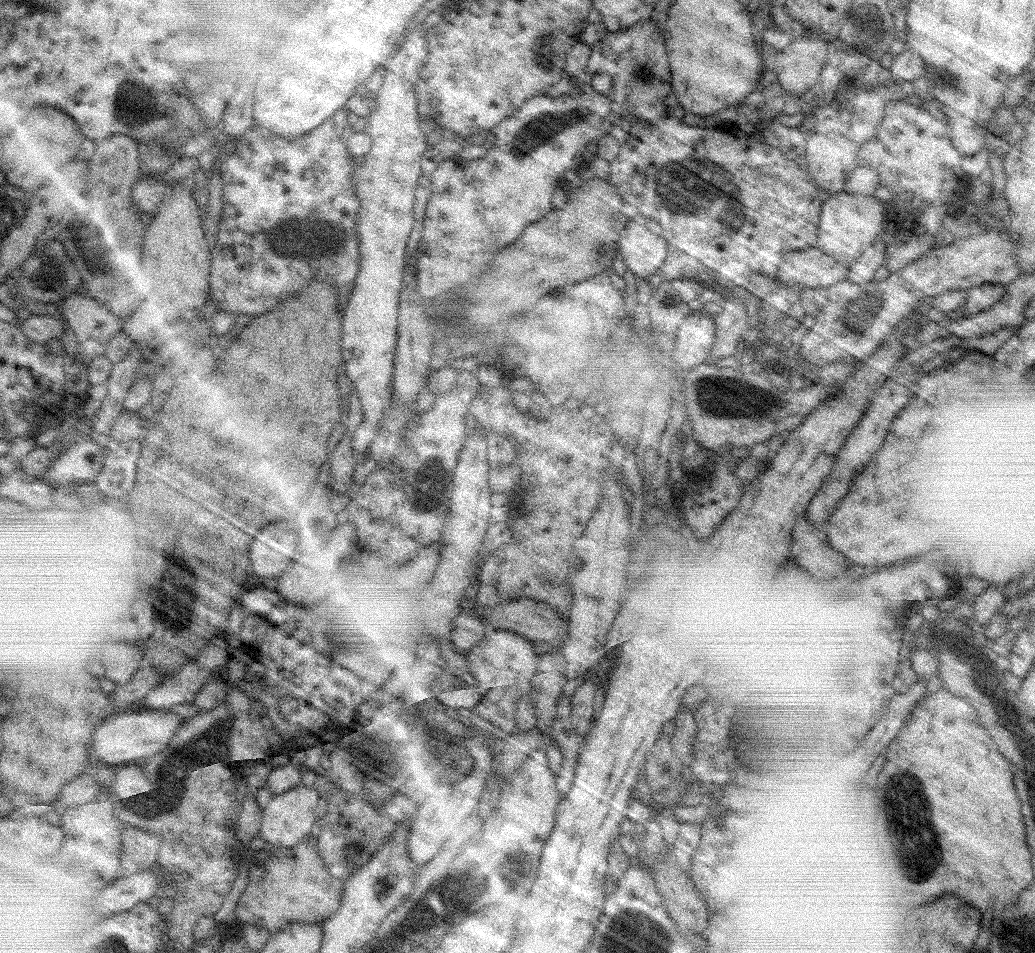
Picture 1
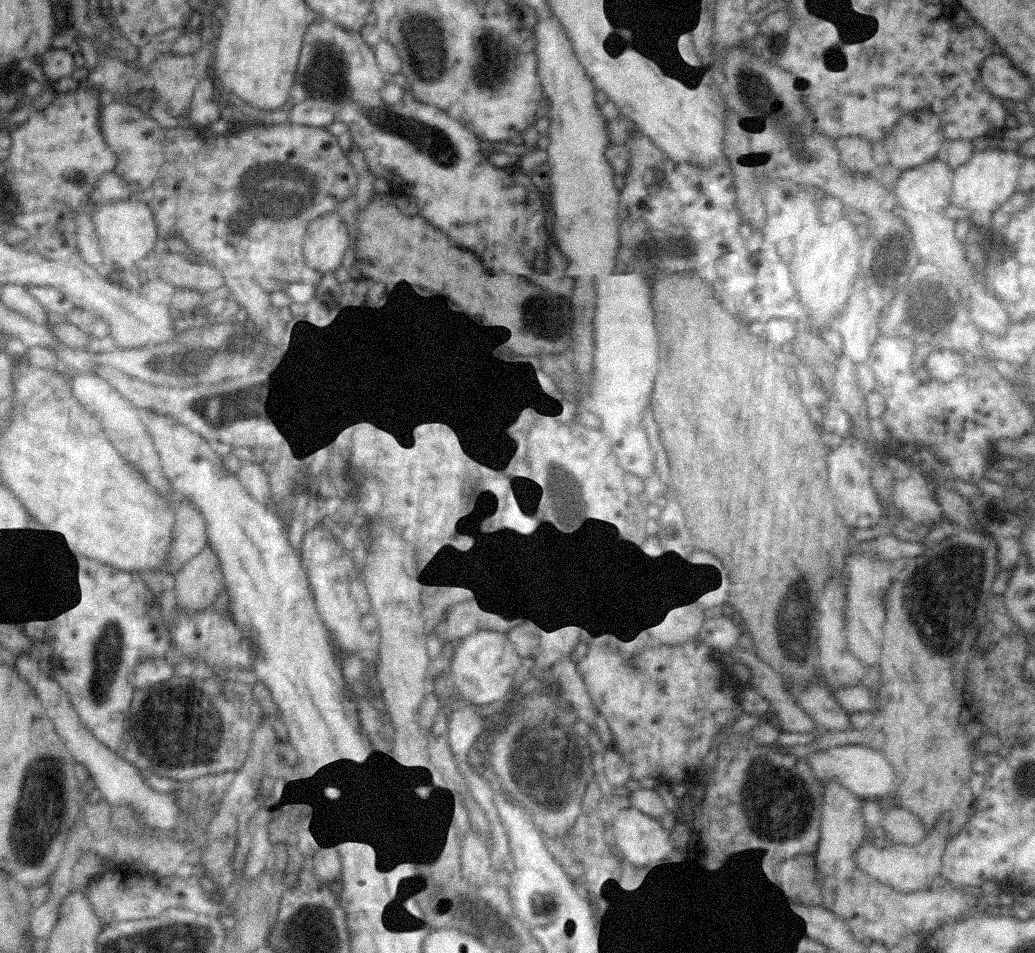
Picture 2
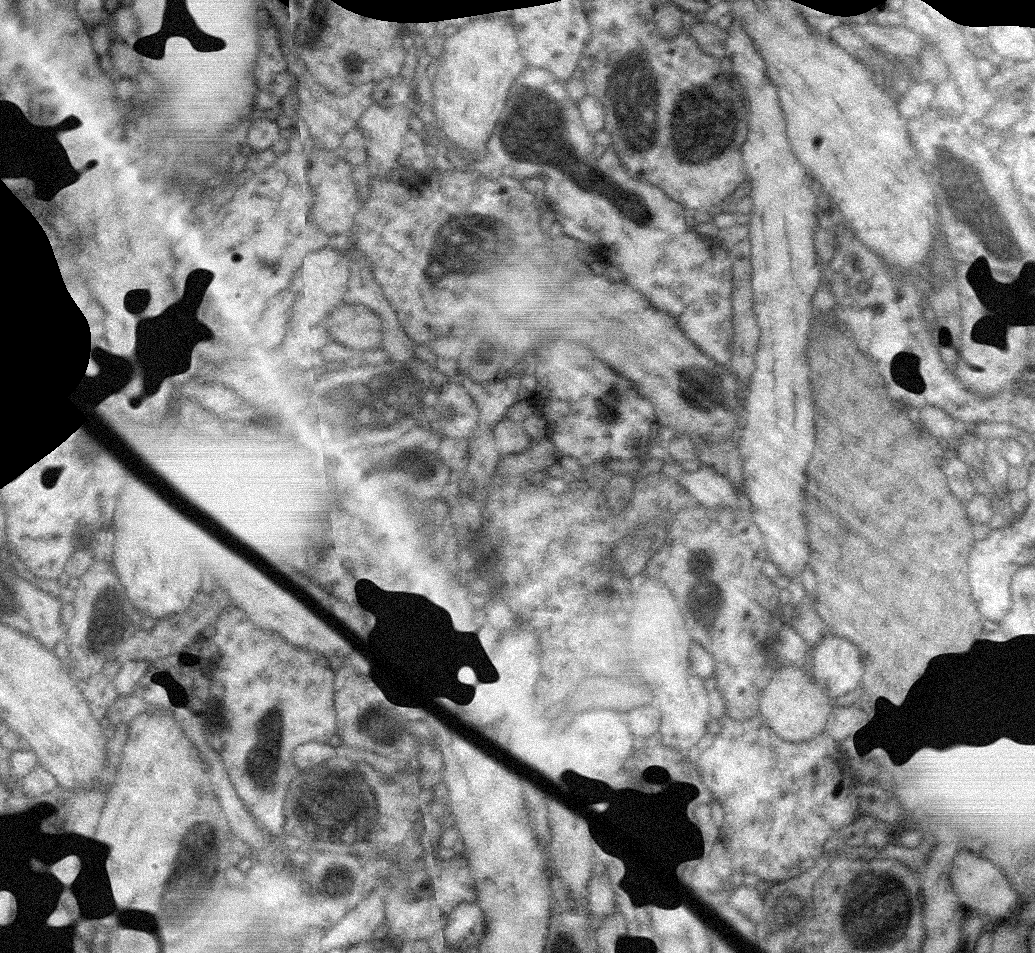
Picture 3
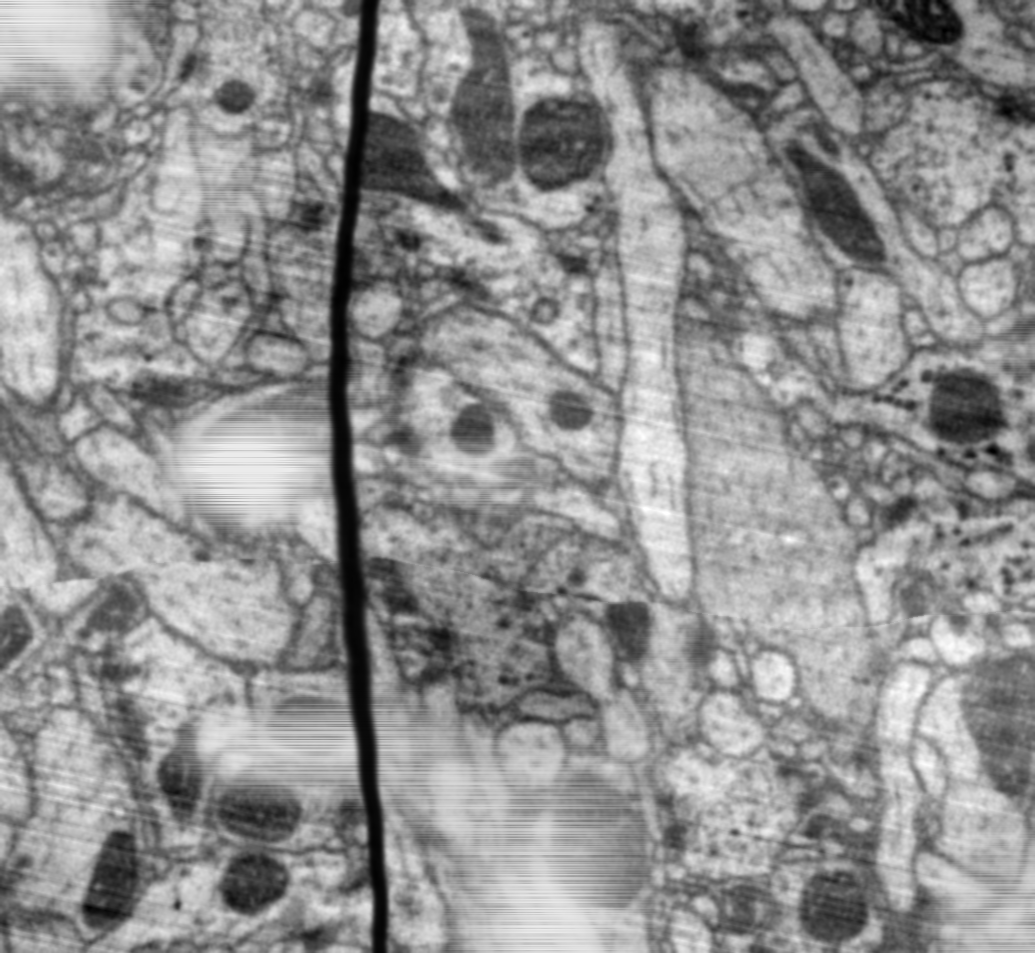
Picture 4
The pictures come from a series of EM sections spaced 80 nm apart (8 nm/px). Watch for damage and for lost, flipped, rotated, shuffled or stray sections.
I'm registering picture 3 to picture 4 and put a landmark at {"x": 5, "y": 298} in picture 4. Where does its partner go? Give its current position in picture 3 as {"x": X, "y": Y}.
{"x": 123, "y": 329}

